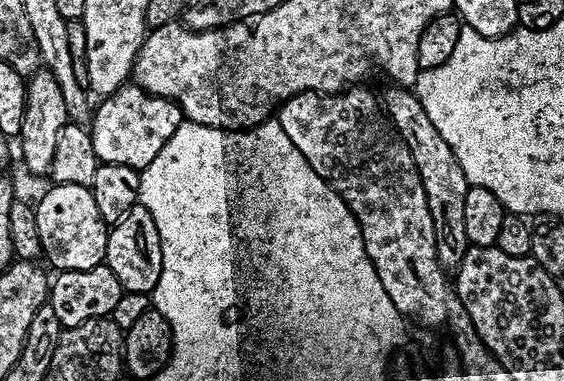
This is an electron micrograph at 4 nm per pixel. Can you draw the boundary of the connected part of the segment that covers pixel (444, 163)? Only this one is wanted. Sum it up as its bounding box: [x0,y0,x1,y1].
[379,85,470,272]

